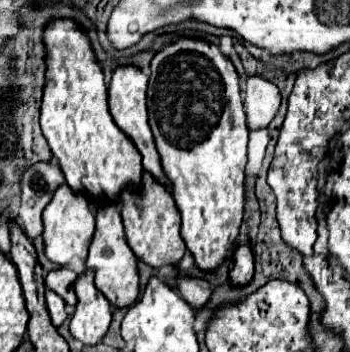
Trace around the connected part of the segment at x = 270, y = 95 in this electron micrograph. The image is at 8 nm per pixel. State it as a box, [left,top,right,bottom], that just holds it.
[244,77,280,129]

